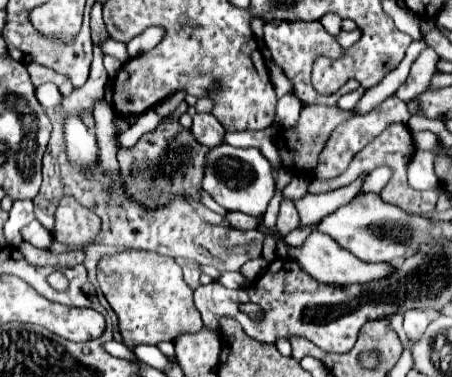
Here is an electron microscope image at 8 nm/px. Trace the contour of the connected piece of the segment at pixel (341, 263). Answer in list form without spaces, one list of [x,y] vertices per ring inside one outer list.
[[[313,230],[299,247],[289,247],[281,238],[277,241],[276,248],[278,257],[297,260],[305,268],[305,272],[309,272],[315,280],[321,280],[323,284],[365,284],[369,280],[377,280],[391,272],[389,264],[367,264],[363,260],[355,260],[355,256],[351,256],[351,252],[337,248],[337,242],[333,242],[329,236],[325,236],[319,230]]]

